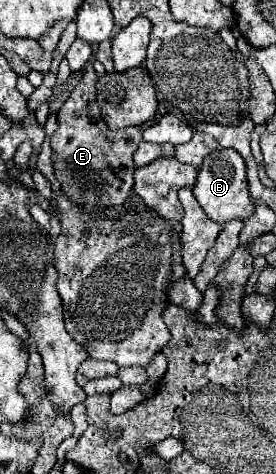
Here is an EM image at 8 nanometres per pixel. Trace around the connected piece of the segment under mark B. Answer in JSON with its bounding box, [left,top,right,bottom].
[194,149,254,223]

